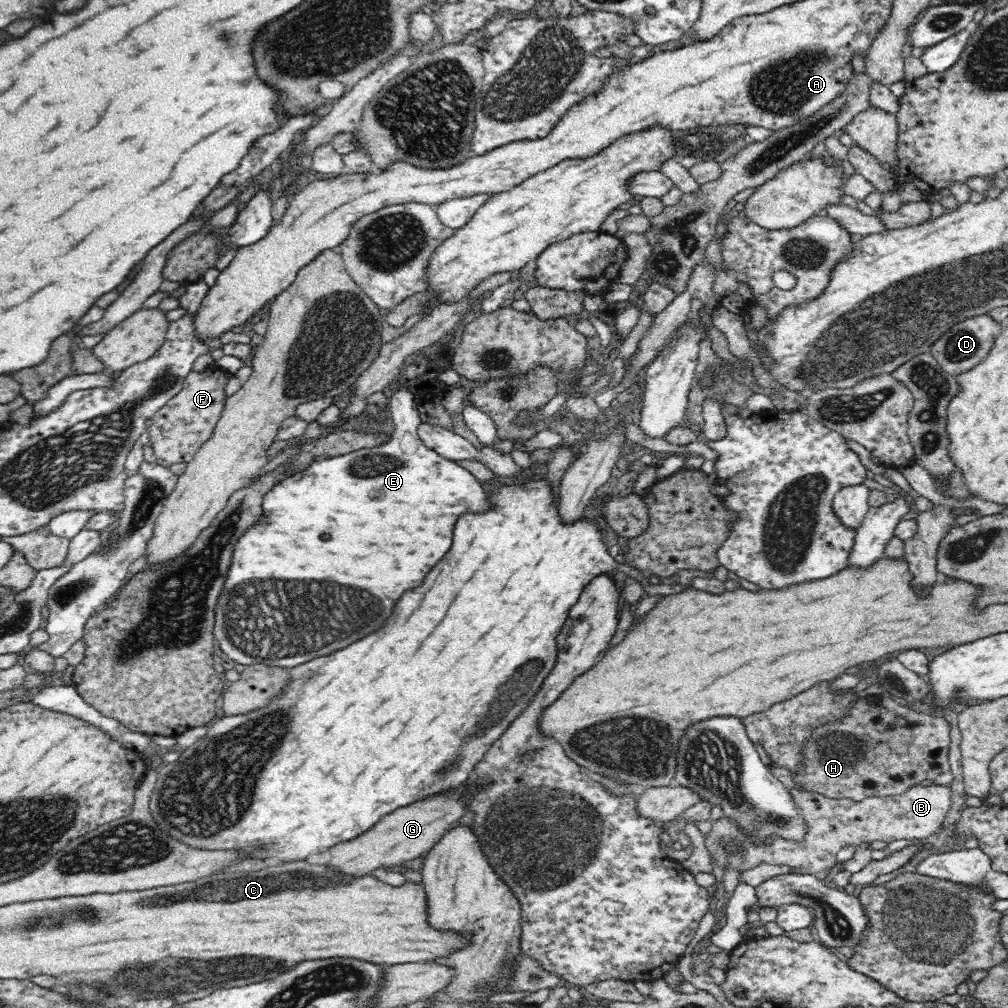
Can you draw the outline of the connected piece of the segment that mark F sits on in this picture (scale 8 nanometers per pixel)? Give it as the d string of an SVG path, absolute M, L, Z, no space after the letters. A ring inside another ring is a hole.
M215 363L204 371L192 371L175 398L152 416L148 434L156 463L169 467L176 463L190 462L198 449L206 444L215 431L216 423L228 400L228 396L224 394L224 387L230 375Z

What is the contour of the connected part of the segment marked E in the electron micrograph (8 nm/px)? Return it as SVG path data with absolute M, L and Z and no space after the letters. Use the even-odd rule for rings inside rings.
M405 388L393 390L392 398L390 398L385 412L386 415L391 416L394 427L389 441L374 448L355 450L345 455L312 461L304 470L296 471L287 479L281 480L265 494L262 501L261 519L254 523L252 528L244 531L240 540L235 544L232 562L228 574L226 574L226 584L224 584L215 608L215 638L218 640L222 652L230 658L230 664L238 663L246 664L246 666L264 664L291 669L313 658L332 654L334 650L340 650L348 644L351 645L353 642L367 637L370 632L380 628L390 618L392 608L394 608L396 600L402 596L402 592L406 592L408 588L420 586L424 576L430 572L430 568L450 550L452 528L454 528L458 516L464 512L480 512L486 506L490 506L489 502L486 502L484 488L480 486L480 482L471 472L456 464L456 461L448 460L436 451L430 450L422 442L416 432L418 425L422 424L417 405L418 402L414 399L414 395ZM366 592L370 592L378 598L382 596L382 610L366 610L366 606L372 602L372 596L366 596Z

